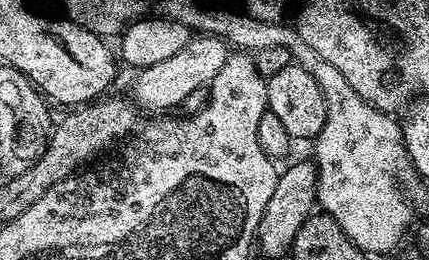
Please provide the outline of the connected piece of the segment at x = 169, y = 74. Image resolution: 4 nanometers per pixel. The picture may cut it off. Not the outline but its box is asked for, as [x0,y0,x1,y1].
[132,34,228,113]

